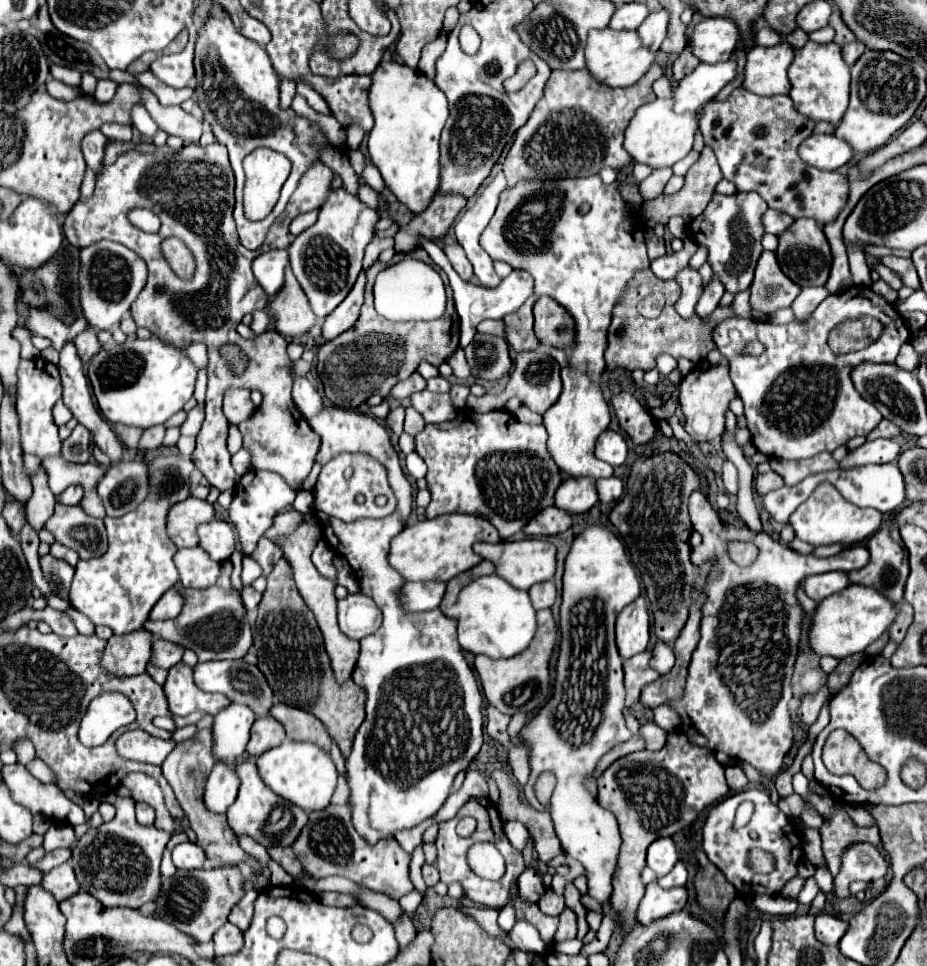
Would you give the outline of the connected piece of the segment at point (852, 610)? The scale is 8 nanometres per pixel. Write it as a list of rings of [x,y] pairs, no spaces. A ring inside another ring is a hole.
[[[850,584],[844,588],[844,592],[836,592],[834,596],[818,602],[808,632],[810,650],[818,656],[832,656],[838,660],[856,652],[864,652],[866,646],[870,646],[876,638],[882,636],[884,630],[890,628],[896,614],[898,608],[894,604],[890,606],[890,600],[886,600],[882,594],[872,592],[872,588],[864,588],[860,584]]]

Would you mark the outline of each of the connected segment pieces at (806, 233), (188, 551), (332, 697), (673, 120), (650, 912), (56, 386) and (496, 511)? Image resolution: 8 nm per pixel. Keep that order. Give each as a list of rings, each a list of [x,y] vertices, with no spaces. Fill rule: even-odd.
[[[798,218],[780,238],[780,246],[776,250],[778,254],[778,262],[782,272],[796,282],[798,286],[824,286],[830,274],[830,266],[832,266],[832,254],[830,254],[830,246],[826,242],[826,236],[822,232],[822,228],[814,222],[814,220],[806,220],[806,218]]]
[[[200,546],[180,548],[174,554],[174,564],[180,574],[180,584],[186,588],[210,588],[220,574],[220,564],[210,560]]]
[[[286,558],[274,564],[268,574],[268,586],[258,606],[258,618],[254,624],[254,646],[258,650],[258,668],[264,672],[274,696],[294,708],[306,710],[324,722],[330,736],[338,744],[342,756],[350,754],[354,734],[364,722],[366,690],[352,678],[336,682],[330,658],[324,650],[322,632],[316,624],[312,610],[304,604],[296,590],[292,568]]]
[[[656,98],[654,102],[648,102],[636,110],[632,116],[628,128],[626,128],[626,140],[624,148],[632,156],[634,162],[646,164],[650,168],[666,168],[674,166],[678,160],[682,160],[690,150],[694,142],[694,132],[696,132],[696,116],[694,114],[684,114],[676,116],[672,110],[672,98]]]
[[[656,882],[646,886],[646,894],[638,908],[638,922],[648,926],[654,920],[660,920],[662,916],[668,916],[672,912],[678,912],[686,906],[688,892],[686,888],[670,888],[664,890]]]
[[[42,358],[32,360],[20,360],[18,368],[18,418],[20,418],[20,434],[22,434],[22,450],[26,454],[34,454],[40,460],[48,456],[60,456],[62,454],[62,440],[58,436],[58,426],[52,420],[52,406],[62,396],[60,376],[58,368]]]
[[[472,408],[458,410],[456,420],[444,424],[426,424],[422,432],[414,436],[414,452],[422,456],[428,466],[428,490],[432,500],[426,508],[426,518],[436,518],[442,514],[474,514],[488,520],[500,534],[502,540],[518,534],[532,516],[542,508],[554,504],[554,492],[562,482],[560,468],[554,464],[546,450],[546,428],[534,424],[522,424],[504,410],[494,412],[474,412]],[[488,424],[496,424],[492,430]]]

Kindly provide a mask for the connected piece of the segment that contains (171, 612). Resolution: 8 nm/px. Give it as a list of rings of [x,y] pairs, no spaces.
[[[170,588],[170,592],[166,592],[166,596],[162,596],[158,600],[158,604],[154,604],[152,612],[150,612],[150,620],[168,620],[168,618],[174,618],[178,616],[182,608],[182,596]]]

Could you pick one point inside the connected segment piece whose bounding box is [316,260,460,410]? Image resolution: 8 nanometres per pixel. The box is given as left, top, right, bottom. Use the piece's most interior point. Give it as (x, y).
(369, 358)

